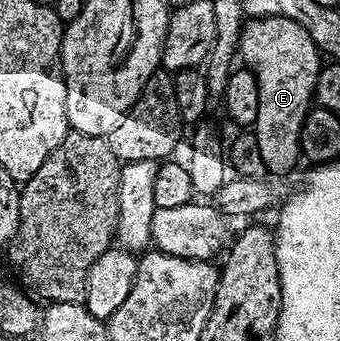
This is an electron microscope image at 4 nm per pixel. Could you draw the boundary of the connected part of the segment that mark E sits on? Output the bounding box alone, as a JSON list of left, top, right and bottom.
[238,18,322,176]

